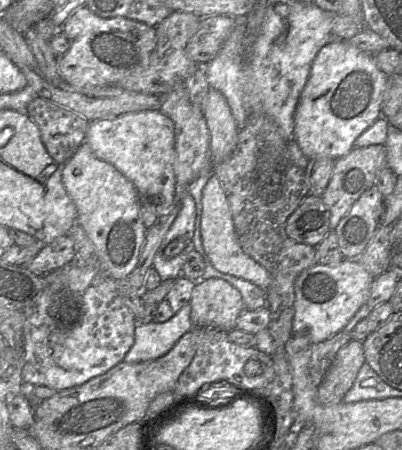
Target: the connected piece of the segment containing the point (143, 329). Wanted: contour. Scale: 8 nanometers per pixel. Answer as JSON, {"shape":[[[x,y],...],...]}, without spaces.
{"shape":[[[187,303],[166,322],[137,322],[134,343],[123,361],[138,363],[165,355],[185,333],[193,329],[190,314],[191,306]]]}

